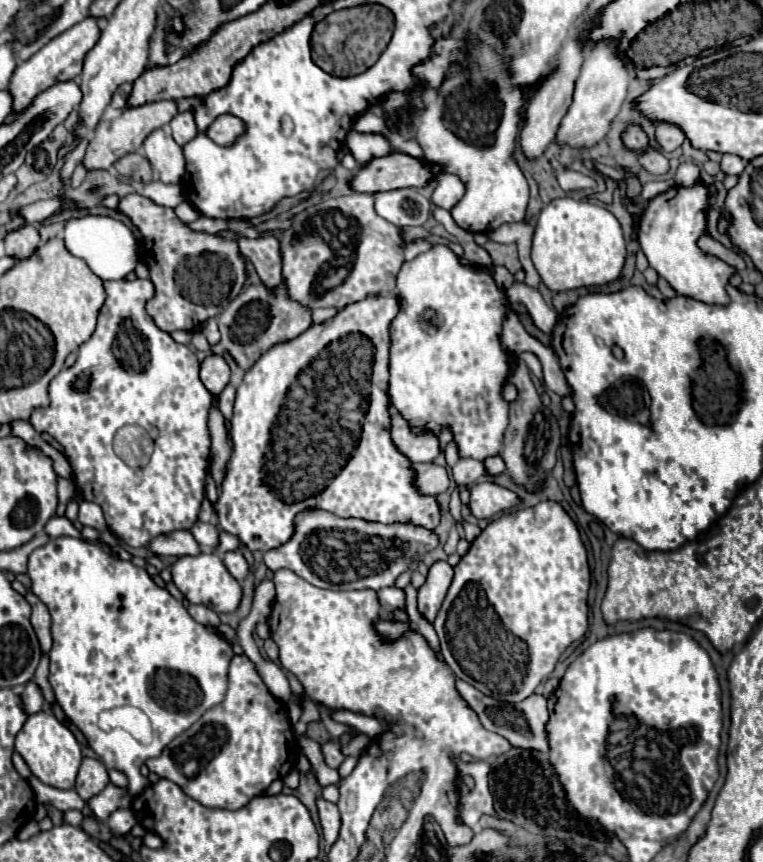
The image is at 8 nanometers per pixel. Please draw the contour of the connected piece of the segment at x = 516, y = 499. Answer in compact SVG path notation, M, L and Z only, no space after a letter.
M480 482L474 486L474 494L470 490L470 510L474 518L486 520L494 514L500 514L504 510L510 510L514 506L522 504L520 496L504 486L498 486L496 482Z

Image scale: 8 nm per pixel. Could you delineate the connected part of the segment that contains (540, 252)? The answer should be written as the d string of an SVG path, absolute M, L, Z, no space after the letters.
M556 198L542 208L534 232L532 262L550 290L562 292L608 284L622 274L624 260L626 242L622 226L606 208L574 198Z

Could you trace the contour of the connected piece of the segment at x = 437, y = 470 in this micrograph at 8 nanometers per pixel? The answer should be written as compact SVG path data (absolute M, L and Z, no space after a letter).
M438 456L434 460L436 464L428 462L428 464L414 464L418 476L416 476L416 486L420 488L420 492L424 494L440 494L440 492L446 492L450 488L450 476L448 476L448 470L446 470L446 458L444 456Z

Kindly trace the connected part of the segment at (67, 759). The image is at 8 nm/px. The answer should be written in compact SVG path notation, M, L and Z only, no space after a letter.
M38 712L38 714L28 716L28 720L24 722L22 730L16 736L16 750L26 760L32 774L36 778L40 778L44 784L54 786L54 788L62 788L62 790L74 788L76 774L78 774L78 768L82 762L80 744L76 742L74 734L62 722L56 720L54 714Z

